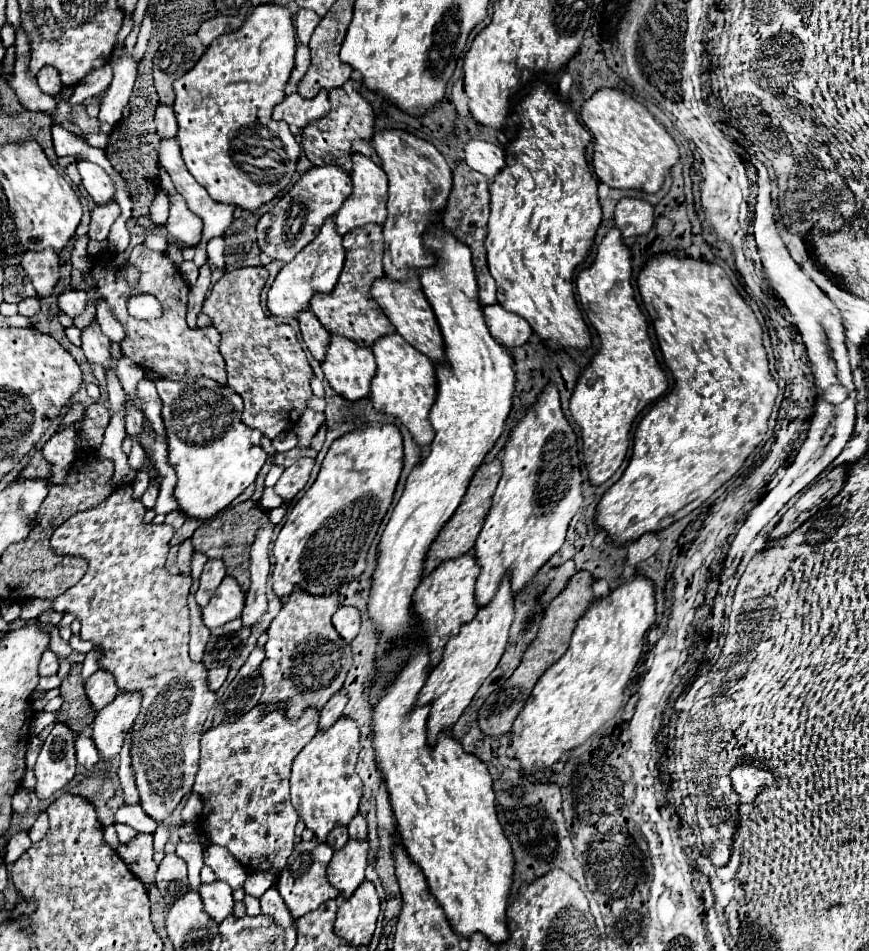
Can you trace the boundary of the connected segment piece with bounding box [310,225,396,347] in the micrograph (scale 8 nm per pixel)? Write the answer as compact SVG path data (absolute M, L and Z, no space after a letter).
M364 225L362 229L350 231L344 237L344 249L346 249L346 263L340 281L334 287L334 293L314 297L314 301L310 301L310 311L318 317L318 321L328 333L342 335L362 347L372 347L380 337L396 333L394 325L386 319L380 305L374 303L370 295L372 283L384 275L382 273L382 253L384 253L382 227Z

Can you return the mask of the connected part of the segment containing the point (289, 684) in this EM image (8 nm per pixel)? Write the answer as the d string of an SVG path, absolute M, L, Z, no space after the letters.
M294 589L284 601L282 611L266 631L270 639L264 645L266 657L260 665L260 675L264 679L264 693L260 697L262 705L282 707L282 711L294 721L308 707L320 711L328 699L342 689L354 661L350 645L342 641L330 621L336 609L338 595L310 597L310 593L302 593L300 589Z

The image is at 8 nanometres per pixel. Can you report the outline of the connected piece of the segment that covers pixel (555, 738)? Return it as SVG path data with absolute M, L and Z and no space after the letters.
M636 575L622 587L610 591L608 597L598 599L590 605L586 615L578 621L566 655L556 661L536 683L532 695L524 703L520 715L512 725L512 749L522 765L522 771L536 773L552 767L566 751L572 751L586 743L606 721L610 721L622 707L624 687L642 655L644 635L656 621L654 585L644 575Z

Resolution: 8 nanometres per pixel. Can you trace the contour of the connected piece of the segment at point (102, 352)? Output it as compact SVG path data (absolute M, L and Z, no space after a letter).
M92 321L90 327L82 329L82 349L90 363L98 363L102 367L110 365L110 339L100 331L98 321Z

